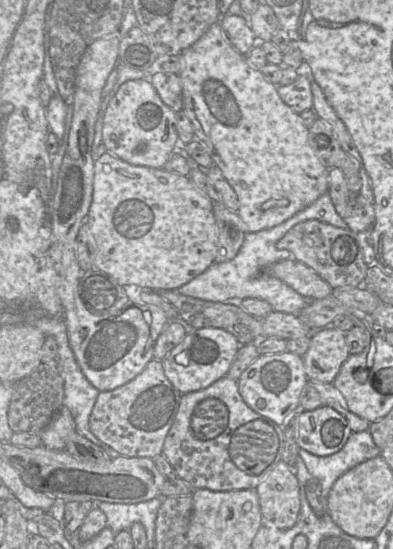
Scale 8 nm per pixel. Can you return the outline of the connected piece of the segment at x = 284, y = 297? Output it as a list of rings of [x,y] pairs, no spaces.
[[[324,193],[311,205],[283,223],[269,229],[248,233],[242,247],[233,259],[222,263],[214,262],[203,273],[176,291],[184,296],[210,302],[239,302],[245,298],[261,299],[269,303],[275,312],[298,315],[314,299],[301,296],[277,278],[263,275],[262,270],[276,262],[293,258],[289,251],[278,249],[276,244],[291,228],[307,220],[316,220],[341,229],[348,229],[347,223],[337,213],[329,194]]]

